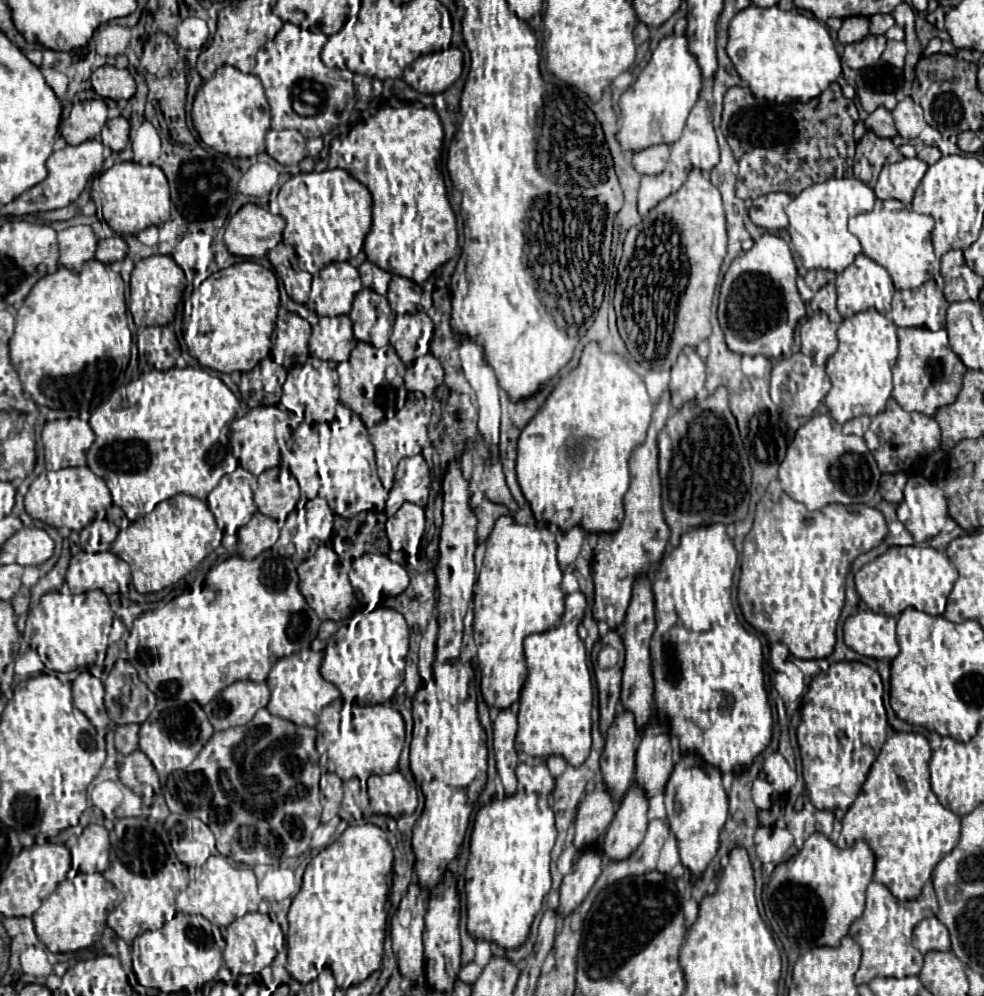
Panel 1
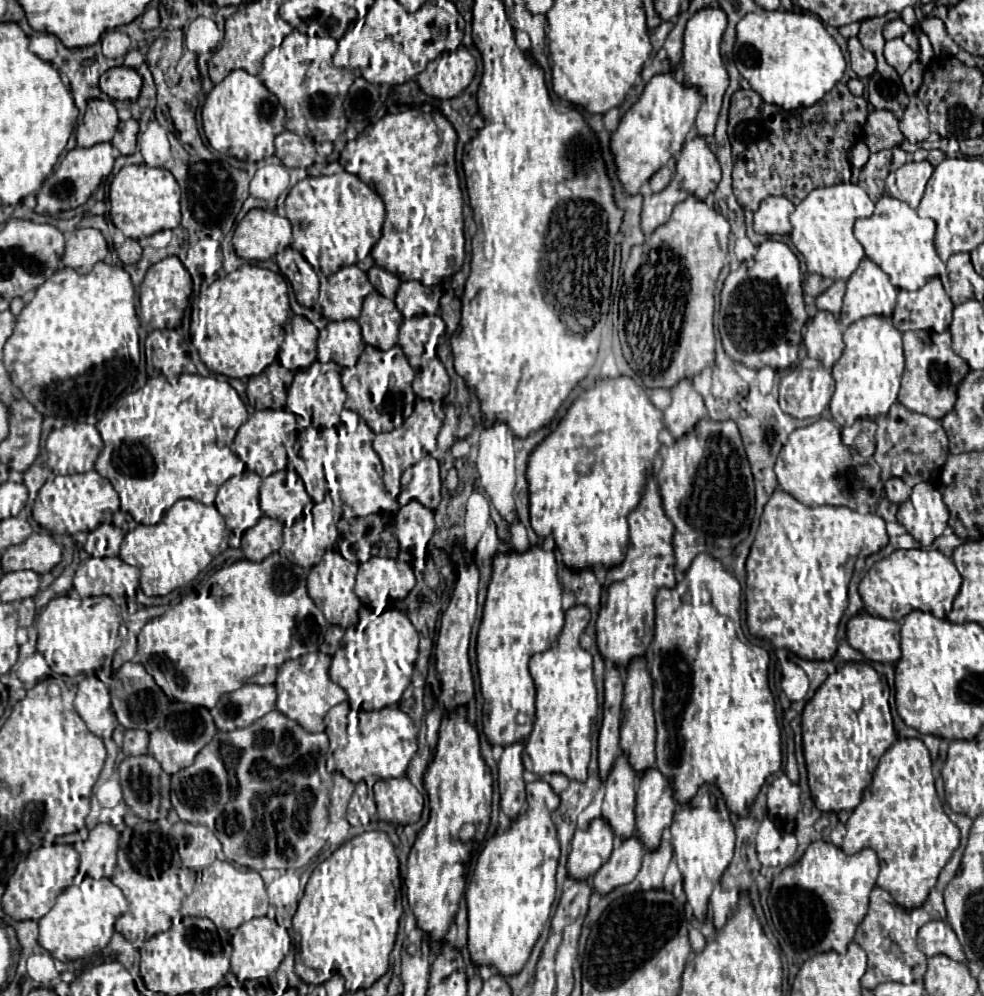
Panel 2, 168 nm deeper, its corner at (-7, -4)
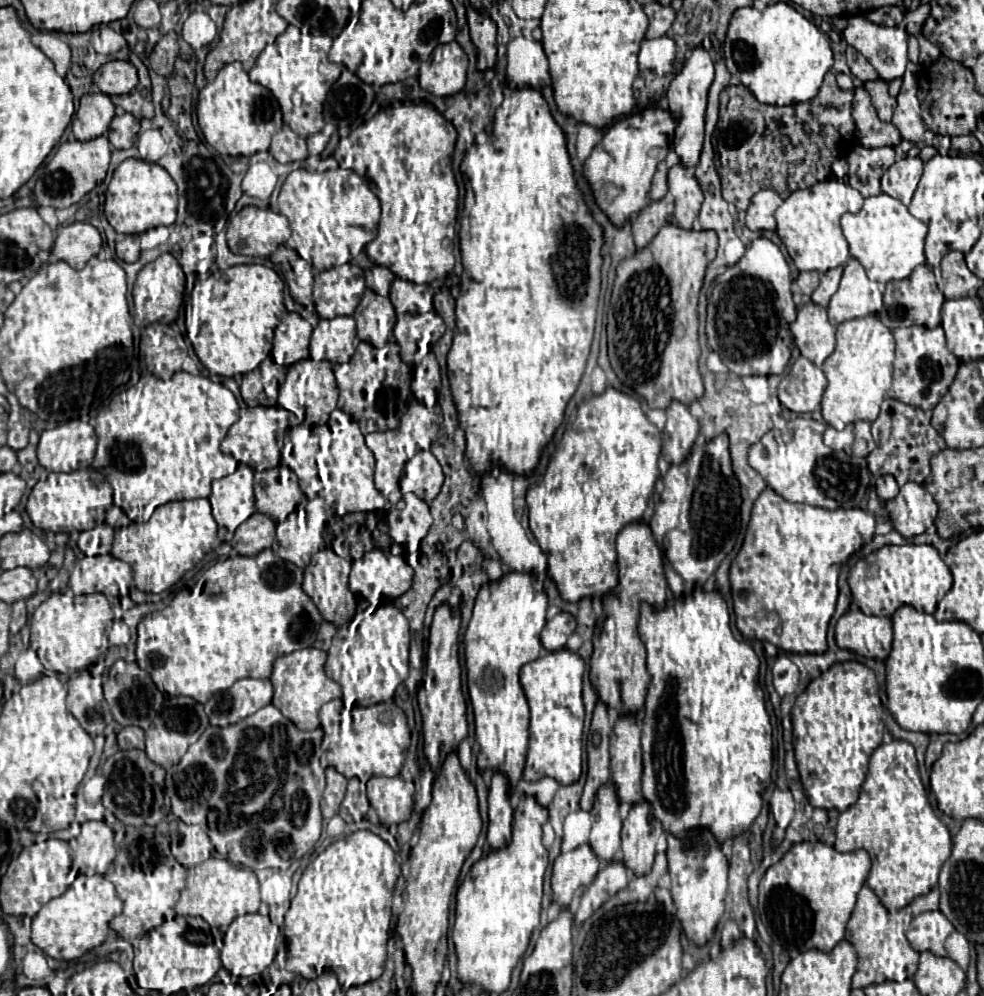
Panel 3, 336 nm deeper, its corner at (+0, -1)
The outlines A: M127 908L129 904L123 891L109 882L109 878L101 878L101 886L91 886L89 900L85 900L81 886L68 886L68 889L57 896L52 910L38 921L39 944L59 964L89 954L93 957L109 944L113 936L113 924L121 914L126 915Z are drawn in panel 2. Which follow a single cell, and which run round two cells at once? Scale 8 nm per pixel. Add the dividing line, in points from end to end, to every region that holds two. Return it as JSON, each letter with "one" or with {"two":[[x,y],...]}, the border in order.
{"A":"one"}

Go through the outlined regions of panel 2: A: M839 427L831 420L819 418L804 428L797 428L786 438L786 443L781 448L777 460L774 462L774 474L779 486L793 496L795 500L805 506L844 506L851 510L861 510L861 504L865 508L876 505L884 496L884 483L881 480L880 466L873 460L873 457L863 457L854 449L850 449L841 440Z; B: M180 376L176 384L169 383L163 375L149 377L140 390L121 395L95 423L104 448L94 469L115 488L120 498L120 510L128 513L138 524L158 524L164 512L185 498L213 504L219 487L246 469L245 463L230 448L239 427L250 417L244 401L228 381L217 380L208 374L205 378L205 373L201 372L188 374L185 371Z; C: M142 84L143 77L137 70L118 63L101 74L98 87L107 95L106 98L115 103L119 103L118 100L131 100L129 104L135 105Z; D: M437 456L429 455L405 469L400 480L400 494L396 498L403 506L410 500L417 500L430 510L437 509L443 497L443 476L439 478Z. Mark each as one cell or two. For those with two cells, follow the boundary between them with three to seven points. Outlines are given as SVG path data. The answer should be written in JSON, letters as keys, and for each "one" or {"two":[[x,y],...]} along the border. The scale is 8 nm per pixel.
{"A":"one","B":"one","C":"one","D":"one"}

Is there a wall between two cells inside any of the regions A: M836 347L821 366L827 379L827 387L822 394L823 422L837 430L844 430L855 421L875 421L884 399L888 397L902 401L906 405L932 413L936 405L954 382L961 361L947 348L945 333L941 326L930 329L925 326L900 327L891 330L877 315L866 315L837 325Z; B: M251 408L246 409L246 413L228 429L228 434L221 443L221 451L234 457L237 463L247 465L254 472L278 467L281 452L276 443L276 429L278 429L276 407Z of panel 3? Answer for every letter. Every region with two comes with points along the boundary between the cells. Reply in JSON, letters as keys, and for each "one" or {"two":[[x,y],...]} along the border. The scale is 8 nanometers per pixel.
{"A":{"two":[[893,330],[894,360],[892,379],[886,391],[889,396]]},"B":"one"}

